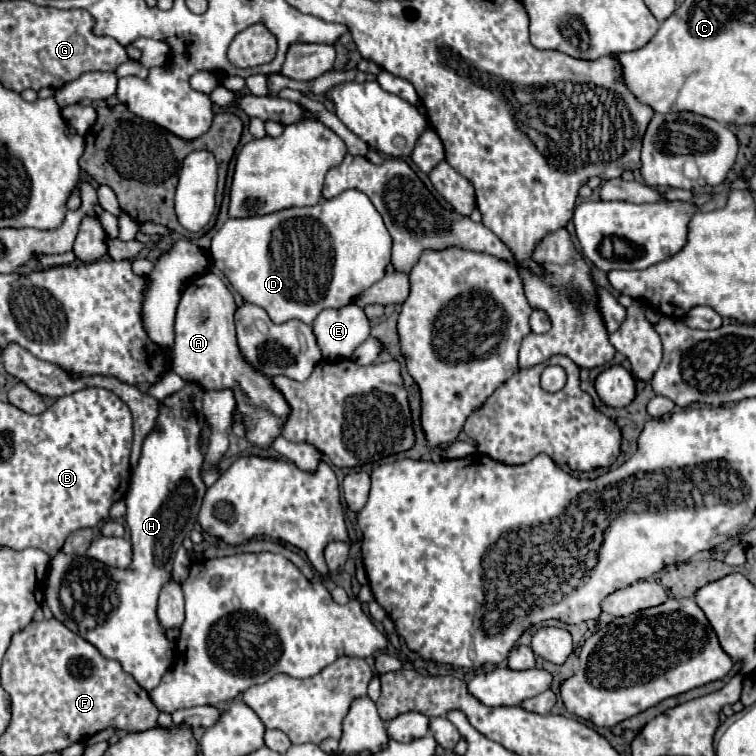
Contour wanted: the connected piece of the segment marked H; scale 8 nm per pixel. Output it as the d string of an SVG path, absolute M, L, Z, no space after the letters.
M195 384L185 386L177 394L167 396L159 402L159 416L155 428L147 434L141 448L141 458L131 476L131 488L127 492L127 526L133 542L133 564L127 570L105 566L89 556L69 556L59 552L49 562L49 574L45 578L45 604L57 620L61 620L69 630L91 642L105 658L119 660L123 670L135 678L135 682L151 692L159 686L163 674L171 664L171 642L165 638L165 632L157 620L157 598L161 586L169 580L175 546L191 532L195 524L197 510L201 506L203 494L207 490L201 472L205 464L205 452L201 446L201 428L203 428L203 390Z

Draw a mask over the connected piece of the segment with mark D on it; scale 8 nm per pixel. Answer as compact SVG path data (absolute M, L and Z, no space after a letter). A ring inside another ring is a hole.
M345 190L339 196L331 198L331 200L319 200L319 204L315 206L305 206L305 208L287 208L281 212L273 212L267 216L251 216L251 218L229 218L221 230L217 230L217 238L213 236L211 240L211 256L215 266L227 276L229 284L243 296L245 302L261 306L269 318L277 324L285 324L287 320L301 320L305 324L311 324L315 320L315 316L321 310L327 308L341 308L347 306L359 292L367 290L369 286L373 286L375 282L379 282L385 276L385 268L389 266L389 258L391 258L391 236L383 224L381 214L375 210L375 206L371 204L371 200L359 192L359 190Z

